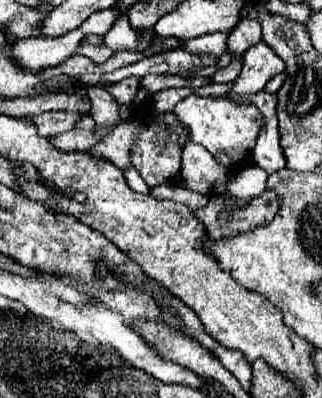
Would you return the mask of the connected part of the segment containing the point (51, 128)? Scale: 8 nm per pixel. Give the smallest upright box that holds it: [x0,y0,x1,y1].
[24,111,80,137]

